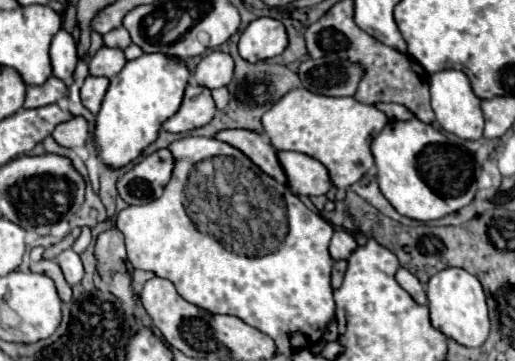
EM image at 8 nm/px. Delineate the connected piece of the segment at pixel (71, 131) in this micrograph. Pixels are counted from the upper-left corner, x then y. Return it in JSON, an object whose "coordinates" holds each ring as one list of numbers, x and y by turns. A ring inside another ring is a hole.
{"coordinates":[[74,115,70,117,70,121,58,123,52,137,62,147,80,147,88,139,88,129,88,121,82,115]]}

